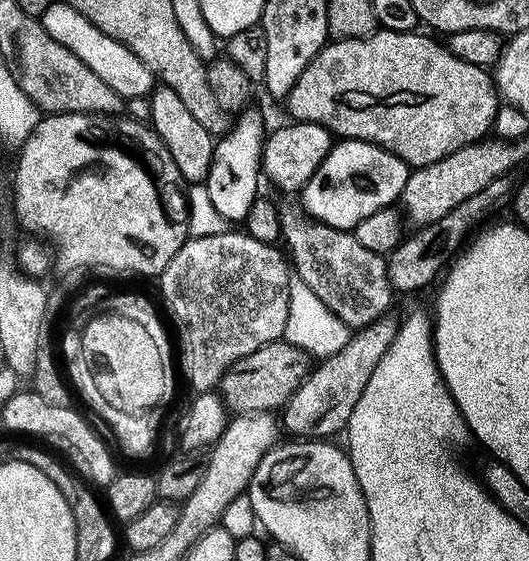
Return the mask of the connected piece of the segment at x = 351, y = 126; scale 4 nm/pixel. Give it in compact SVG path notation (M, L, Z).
M380 28L373 31L371 36L366 38L352 38L351 40L343 40L342 42L333 40L314 56L307 64L307 68L303 68L303 72L295 80L295 84L291 88L287 99L289 105L289 118L298 122L314 122L320 126L326 126L329 133L341 140L352 140L354 142L373 142L377 146L382 146L387 152L391 152L395 156L399 156L410 166L416 168L418 166L430 166L439 160L443 160L443 156L451 156L451 152L455 152L464 146L470 146L472 142L482 141L486 137L488 130L494 129L497 120L497 107L499 105L499 95L495 85L495 78L486 67L476 66L475 64L467 64L467 60L459 60L459 56L455 56L449 50L448 45L436 42L428 33L395 32L394 30L382 30Z

